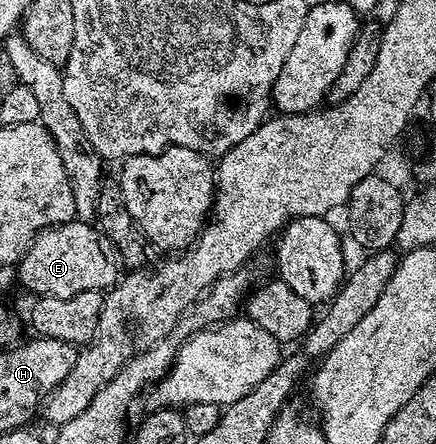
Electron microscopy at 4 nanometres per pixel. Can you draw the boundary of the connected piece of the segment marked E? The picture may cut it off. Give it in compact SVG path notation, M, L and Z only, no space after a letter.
M71 218L66 224L46 228L16 265L18 280L35 297L68 299L81 291L109 290L120 279L120 261L113 244L93 223Z

